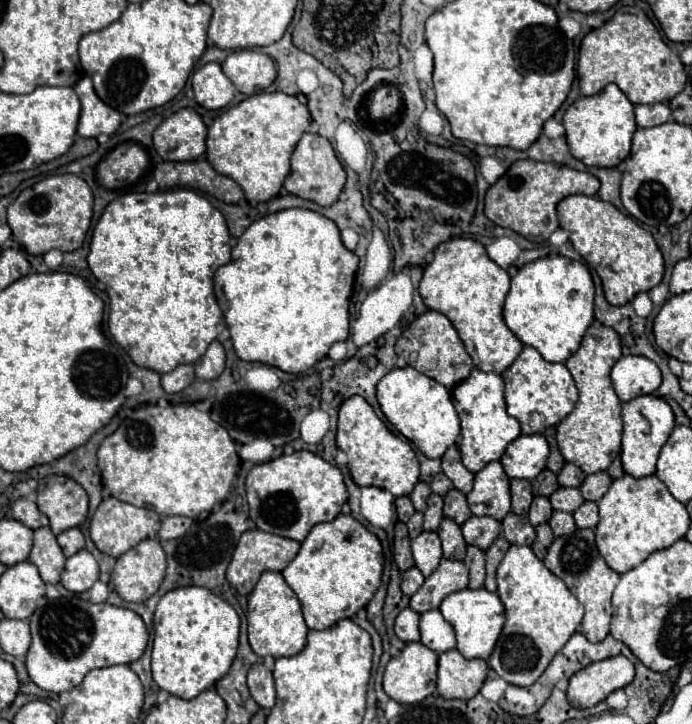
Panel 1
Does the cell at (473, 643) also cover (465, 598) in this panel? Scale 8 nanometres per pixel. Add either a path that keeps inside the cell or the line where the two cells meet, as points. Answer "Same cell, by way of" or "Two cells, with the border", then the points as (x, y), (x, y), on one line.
Same cell, by way of (478, 621)

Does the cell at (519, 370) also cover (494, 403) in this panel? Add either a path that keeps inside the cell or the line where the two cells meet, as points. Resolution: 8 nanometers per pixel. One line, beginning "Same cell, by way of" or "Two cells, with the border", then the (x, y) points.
Two cells, with the border (501, 374), (502, 379), (505, 383), (505, 402), (507, 412), (508, 415), (515, 417), (520, 422), (521, 434)

